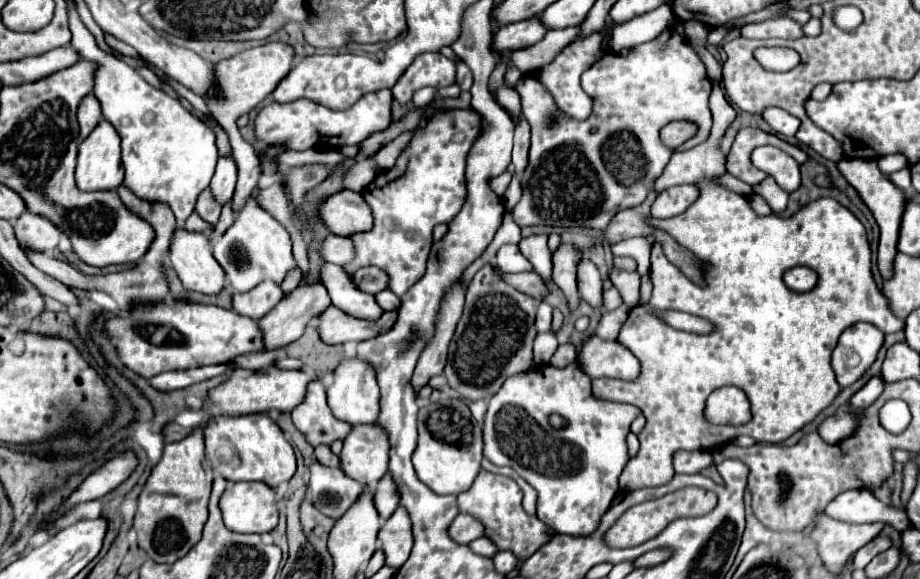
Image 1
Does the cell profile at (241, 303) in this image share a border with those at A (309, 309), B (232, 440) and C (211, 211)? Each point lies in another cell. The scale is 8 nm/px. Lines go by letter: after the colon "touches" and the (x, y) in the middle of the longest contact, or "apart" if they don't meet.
A: touches (270, 309)
B: apart
C: apart

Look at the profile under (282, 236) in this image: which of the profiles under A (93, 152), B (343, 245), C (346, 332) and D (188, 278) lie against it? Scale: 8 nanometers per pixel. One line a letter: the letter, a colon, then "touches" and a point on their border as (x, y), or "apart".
A: apart
B: apart
C: apart
D: touches (219, 264)

